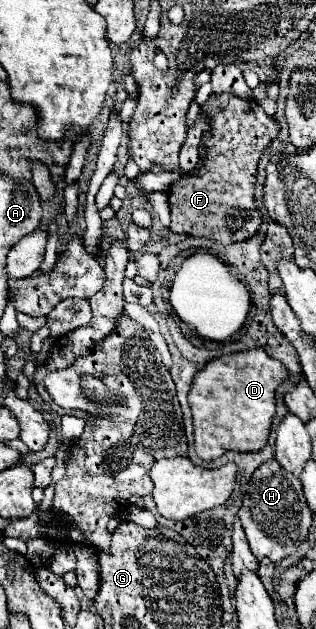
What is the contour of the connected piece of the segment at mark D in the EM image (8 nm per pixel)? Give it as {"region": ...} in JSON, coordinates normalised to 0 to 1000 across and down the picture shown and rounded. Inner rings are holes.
{"region":[[[832,553],[680,569],[623,591],[598,623],[611,652],[617,719],[636,731],[668,734],[718,715],[813,719],[845,706],[870,661],[870,623],[908,604],[915,591],[883,576],[845,566]]]}

